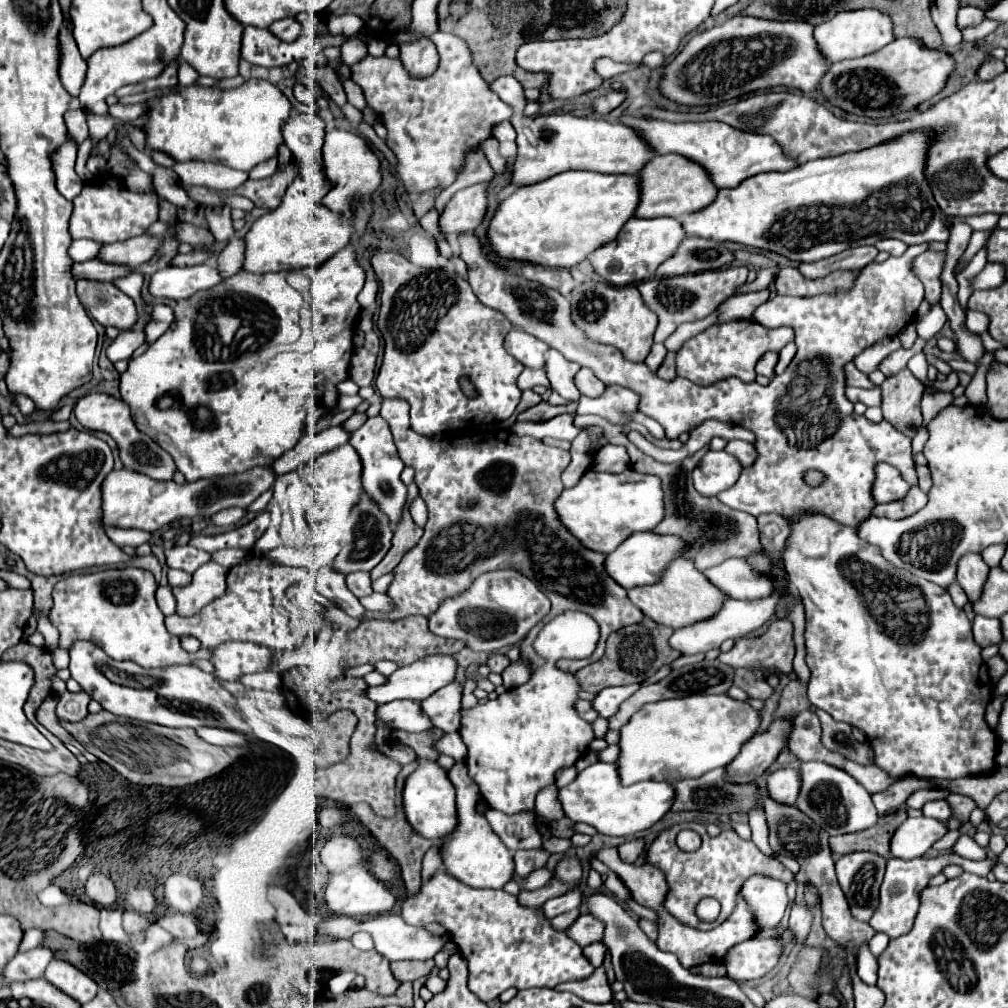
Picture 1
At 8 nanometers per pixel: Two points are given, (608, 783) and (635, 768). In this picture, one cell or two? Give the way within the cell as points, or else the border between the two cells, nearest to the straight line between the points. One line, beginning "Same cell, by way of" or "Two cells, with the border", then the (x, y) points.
Two cells, with the border (616, 763), (618, 778), (620, 779), (622, 786), (628, 787), (629, 785), (640, 783), (641, 781), (657, 781), (658, 783), (666, 782), (673, 784)

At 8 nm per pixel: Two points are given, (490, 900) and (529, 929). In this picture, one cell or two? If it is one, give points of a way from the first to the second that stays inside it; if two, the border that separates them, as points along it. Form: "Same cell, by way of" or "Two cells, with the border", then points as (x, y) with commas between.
Same cell, by way of (529, 927)

